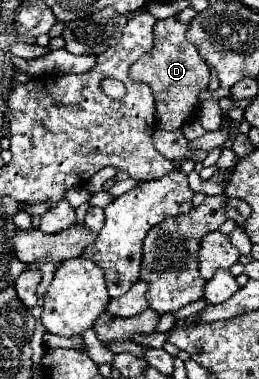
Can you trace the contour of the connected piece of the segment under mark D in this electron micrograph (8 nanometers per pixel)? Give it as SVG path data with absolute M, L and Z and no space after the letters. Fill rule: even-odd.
M174 16L156 20L154 24L154 46L150 52L142 54L138 62L130 66L130 78L136 82L148 82L156 98L156 122L162 130L178 130L184 122L192 120L200 102L196 96L200 88L208 86L210 70L196 52L196 48L186 40L186 24L180 24Z

